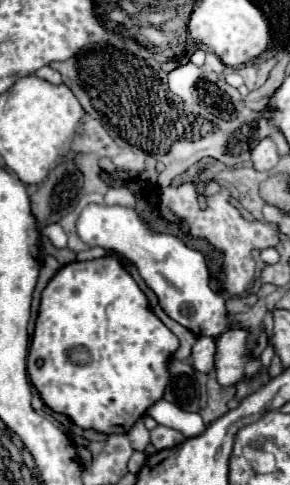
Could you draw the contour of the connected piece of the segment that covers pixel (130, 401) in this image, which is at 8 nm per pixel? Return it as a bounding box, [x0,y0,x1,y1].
[27,256,179,434]

